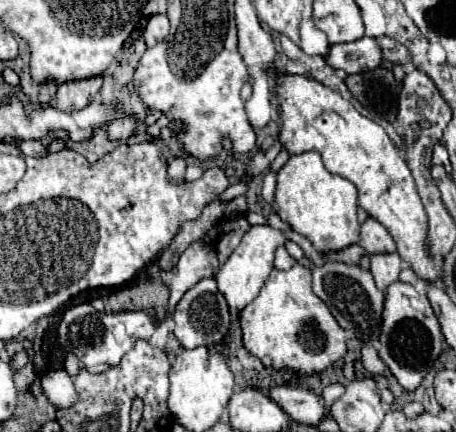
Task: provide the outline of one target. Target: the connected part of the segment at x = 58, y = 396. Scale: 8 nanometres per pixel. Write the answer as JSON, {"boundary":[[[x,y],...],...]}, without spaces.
{"boundary":[[[64,369],[48,371],[40,377],[40,389],[56,409],[68,409],[76,403],[78,395],[72,379]]]}

